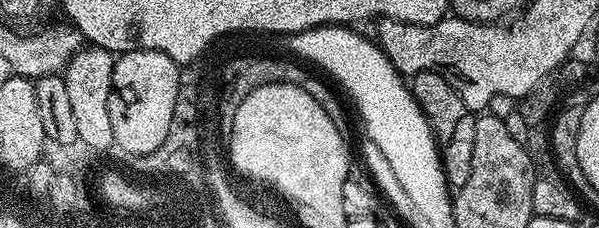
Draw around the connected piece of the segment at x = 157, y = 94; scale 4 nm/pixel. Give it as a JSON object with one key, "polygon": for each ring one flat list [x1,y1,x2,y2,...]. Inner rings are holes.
{"polygon":[[127,51,116,56,109,90,109,112,111,113,111,133,116,150,126,151,126,156,155,153,166,140,169,127,169,111,173,111,173,91,177,88,177,74,173,59,158,51]]}

